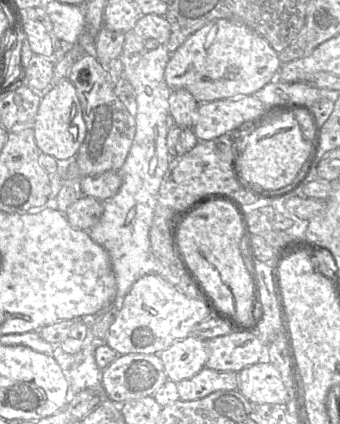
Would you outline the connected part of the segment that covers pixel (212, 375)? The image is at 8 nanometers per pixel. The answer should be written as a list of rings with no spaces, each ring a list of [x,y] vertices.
[[[204,367],[190,379],[177,383],[179,399],[194,401],[219,390],[237,390],[238,373]]]

